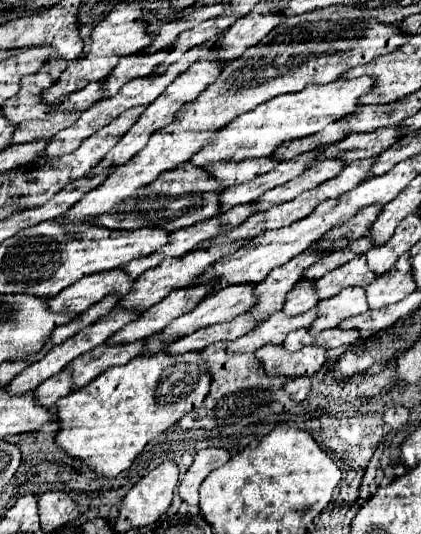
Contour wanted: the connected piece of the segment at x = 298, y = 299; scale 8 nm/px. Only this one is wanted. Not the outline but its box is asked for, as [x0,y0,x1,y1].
[282,280,318,316]

